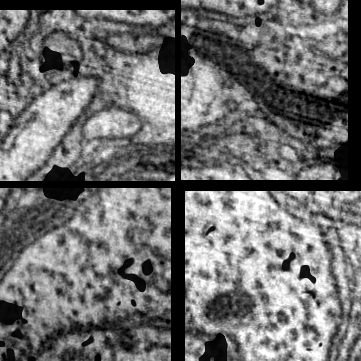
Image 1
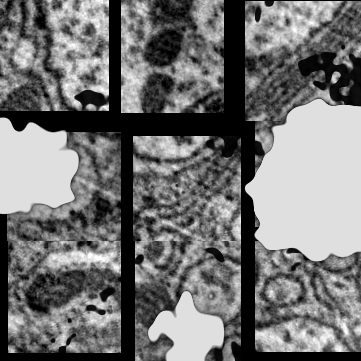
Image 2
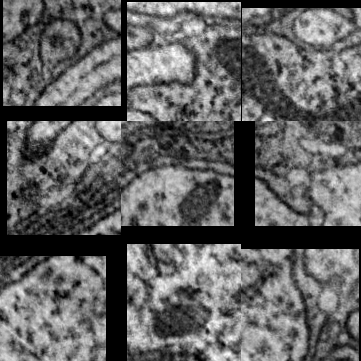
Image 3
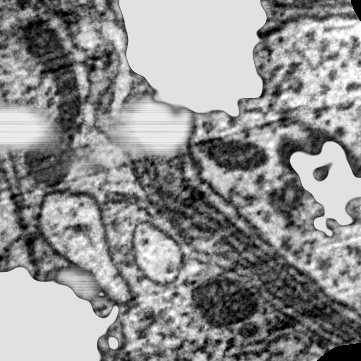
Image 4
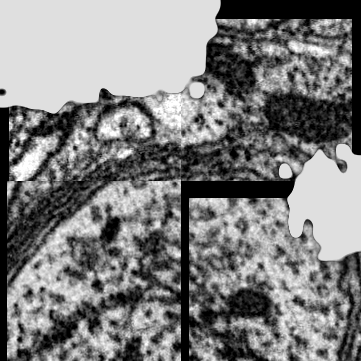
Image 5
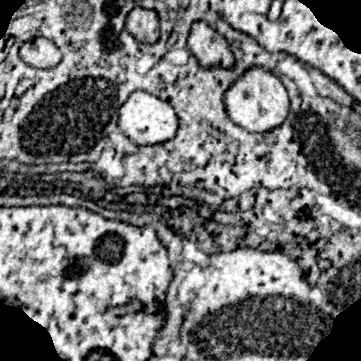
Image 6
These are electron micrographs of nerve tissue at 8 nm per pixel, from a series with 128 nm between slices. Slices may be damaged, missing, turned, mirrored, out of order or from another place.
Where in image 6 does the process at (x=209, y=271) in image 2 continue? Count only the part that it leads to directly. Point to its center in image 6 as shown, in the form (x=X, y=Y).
(x=258, y=102)

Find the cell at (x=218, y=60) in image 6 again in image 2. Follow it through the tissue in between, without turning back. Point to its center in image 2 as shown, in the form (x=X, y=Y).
(x=284, y=289)

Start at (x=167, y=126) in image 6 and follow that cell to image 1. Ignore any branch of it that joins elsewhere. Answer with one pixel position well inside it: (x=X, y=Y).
(x=110, y=123)

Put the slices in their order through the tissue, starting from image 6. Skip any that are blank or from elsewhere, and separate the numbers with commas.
6, 2, 4, 3, 1, 5

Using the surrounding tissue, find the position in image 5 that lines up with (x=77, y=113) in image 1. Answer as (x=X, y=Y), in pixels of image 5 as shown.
(x=91, y=117)

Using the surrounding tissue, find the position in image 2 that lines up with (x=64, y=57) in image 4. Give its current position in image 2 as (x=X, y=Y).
(x=52, y=274)

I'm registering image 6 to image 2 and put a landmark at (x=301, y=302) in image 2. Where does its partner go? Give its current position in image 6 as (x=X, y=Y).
(x=204, y=13)

